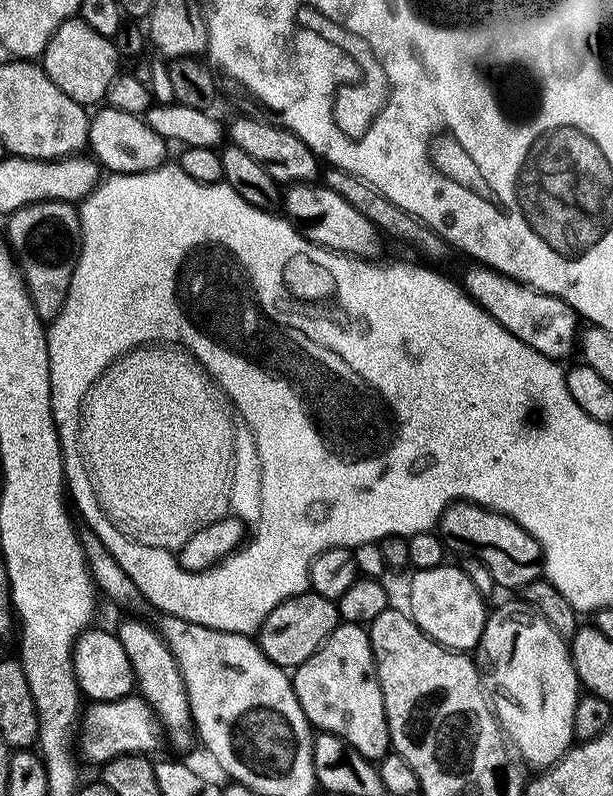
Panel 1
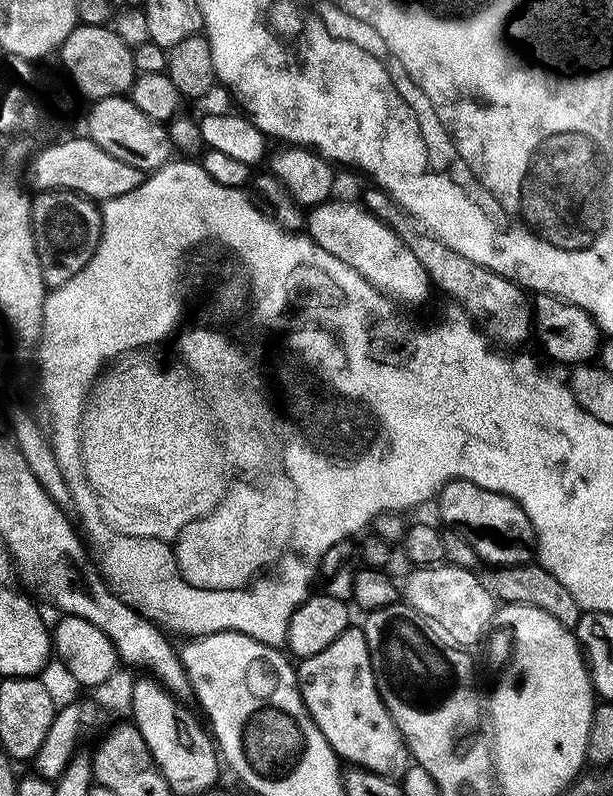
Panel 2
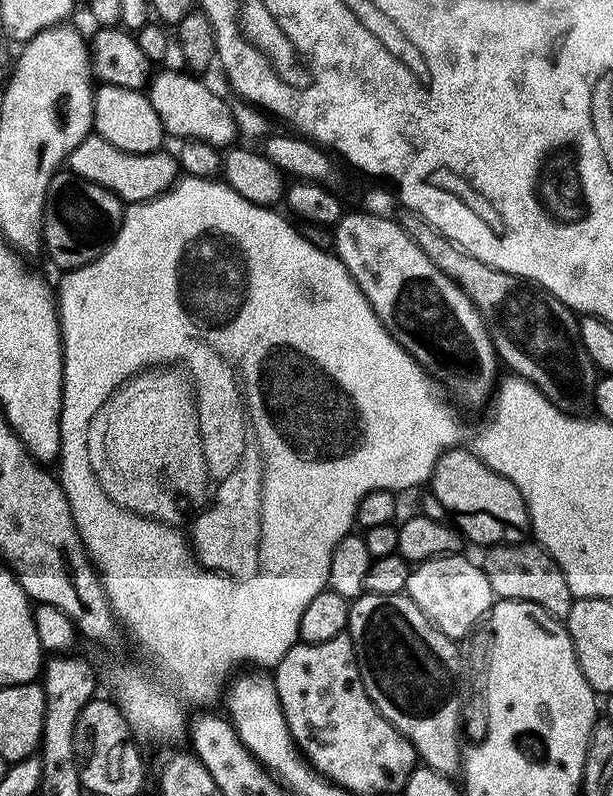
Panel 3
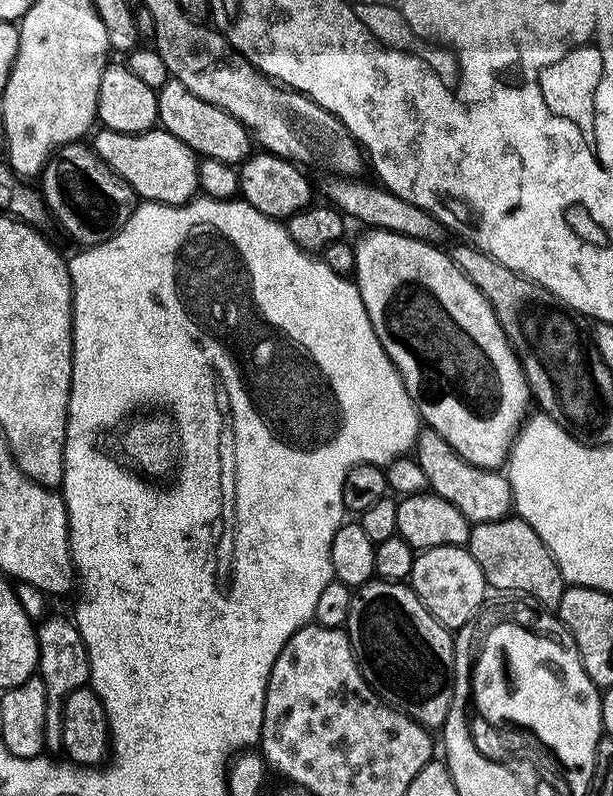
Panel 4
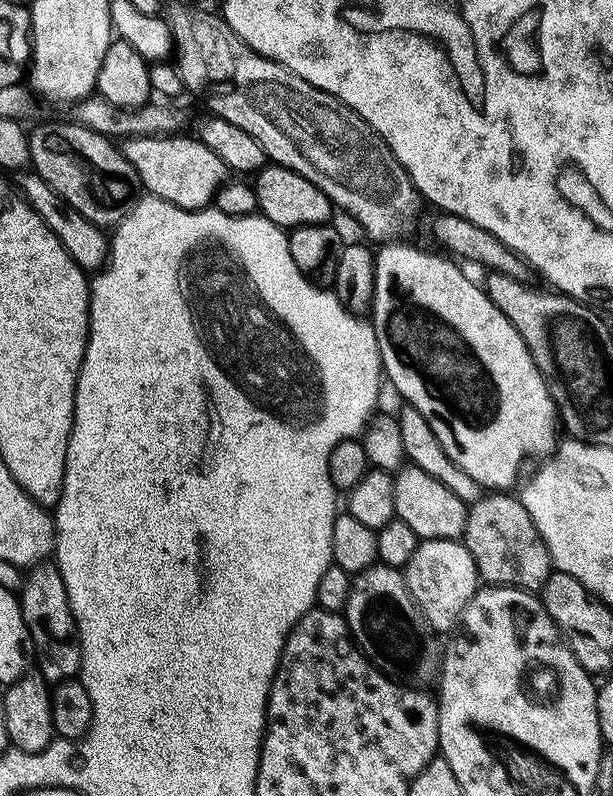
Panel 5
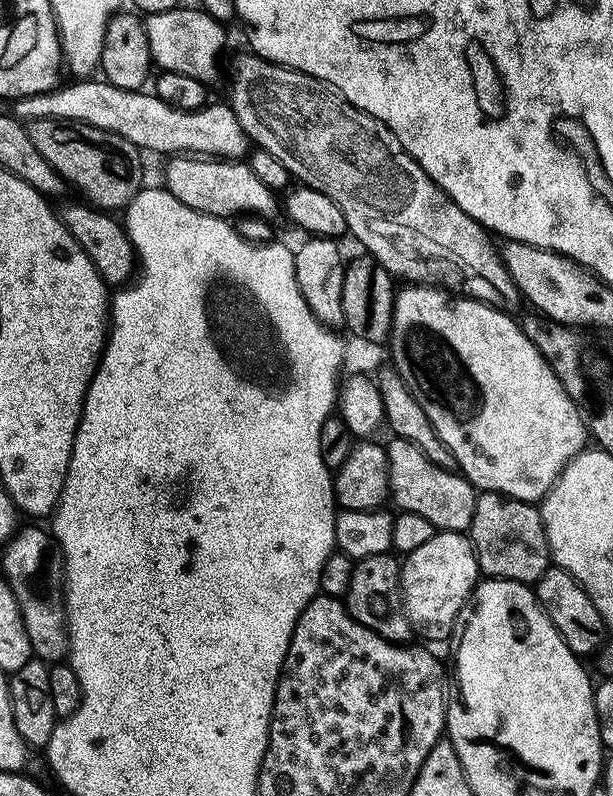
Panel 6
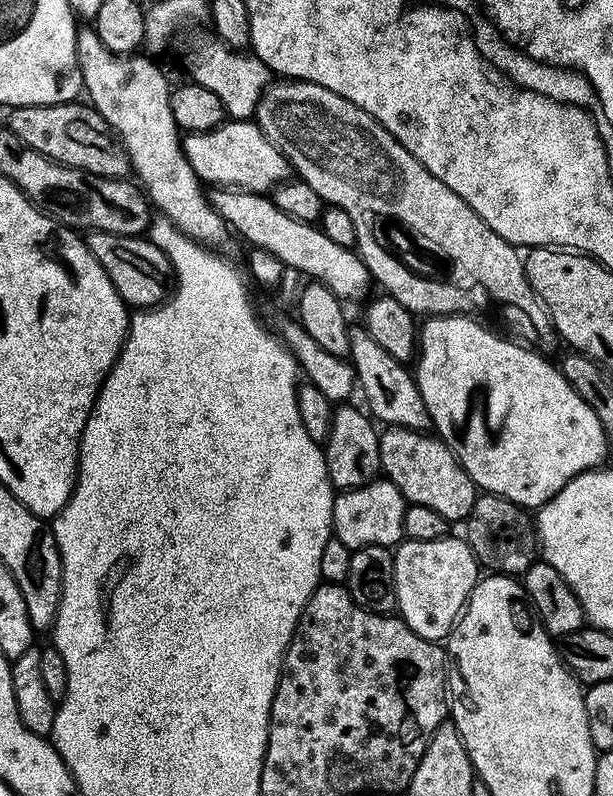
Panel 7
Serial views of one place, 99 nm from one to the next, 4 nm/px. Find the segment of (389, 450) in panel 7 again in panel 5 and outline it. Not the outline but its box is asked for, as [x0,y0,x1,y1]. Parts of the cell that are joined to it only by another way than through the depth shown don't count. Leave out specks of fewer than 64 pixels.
[394,462,469,540]

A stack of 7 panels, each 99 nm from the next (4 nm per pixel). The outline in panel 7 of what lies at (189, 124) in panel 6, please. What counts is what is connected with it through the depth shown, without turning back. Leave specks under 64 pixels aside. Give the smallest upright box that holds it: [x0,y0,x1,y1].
[181,119,292,194]

